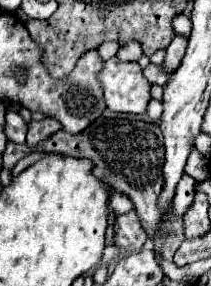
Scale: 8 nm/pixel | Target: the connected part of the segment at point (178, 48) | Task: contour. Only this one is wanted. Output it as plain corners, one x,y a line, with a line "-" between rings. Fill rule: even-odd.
174,37
172,43
170,43
170,47
166,49
166,59
164,59
164,63
162,63
162,69
164,69
164,73
166,73
168,77
174,73
176,65
180,65
180,61
182,61
182,57
184,57
186,45
188,45
188,41
184,41
184,37

